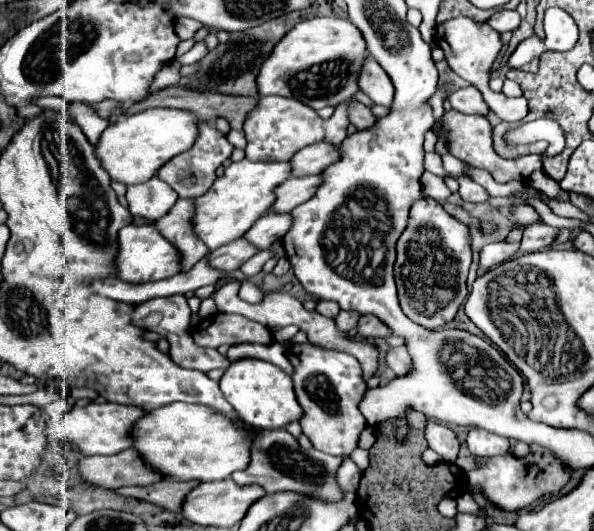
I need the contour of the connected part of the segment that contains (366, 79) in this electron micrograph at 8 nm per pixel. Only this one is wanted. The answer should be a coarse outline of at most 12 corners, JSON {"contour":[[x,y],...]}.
{"contour":[[367,58],[359,88],[381,106],[391,106],[391,80]]}

